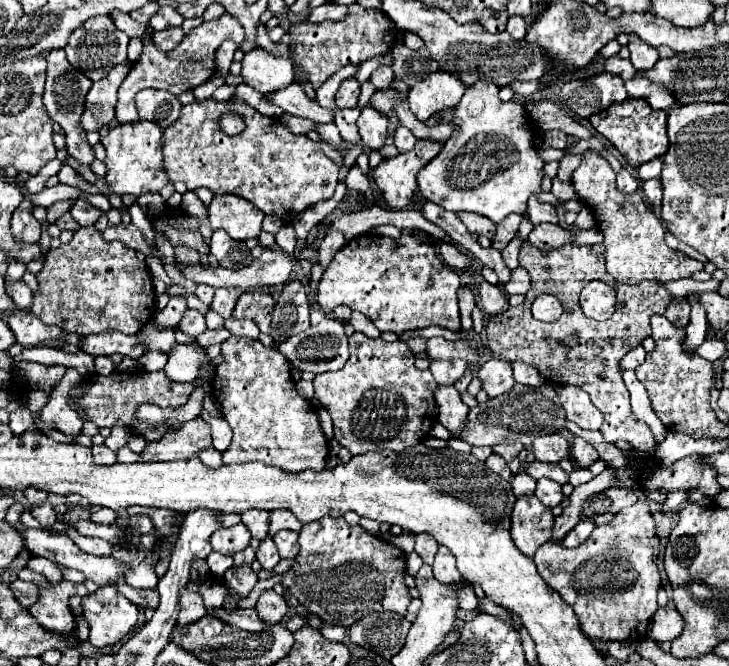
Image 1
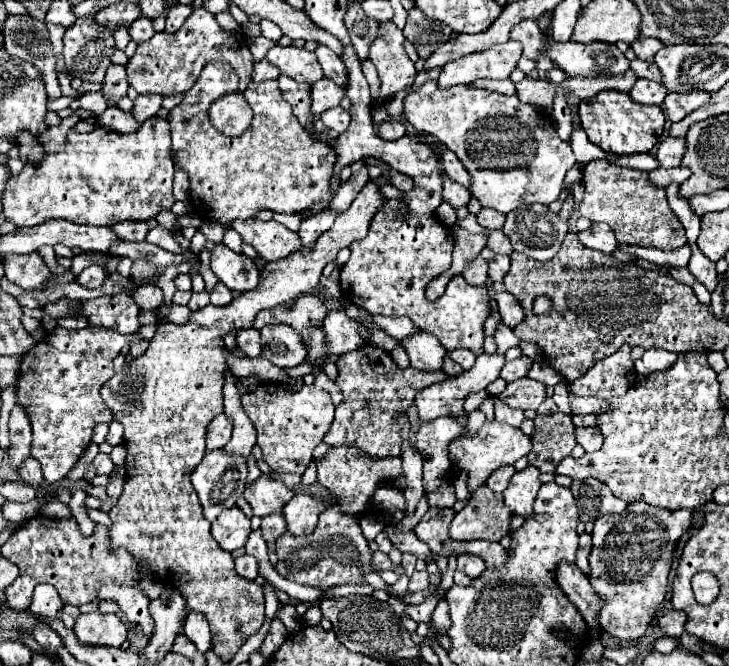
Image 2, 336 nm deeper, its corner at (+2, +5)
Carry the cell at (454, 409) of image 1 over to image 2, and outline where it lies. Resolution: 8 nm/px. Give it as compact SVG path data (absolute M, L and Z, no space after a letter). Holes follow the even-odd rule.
M418 331L414 339L402 343L408 357L410 365L418 371L442 371L442 363L446 357L446 349L440 345L440 341L424 331Z

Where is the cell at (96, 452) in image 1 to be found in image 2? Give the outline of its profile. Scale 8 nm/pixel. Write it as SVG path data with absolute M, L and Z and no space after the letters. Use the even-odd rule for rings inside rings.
M98 453L96 459L92 461L92 465L94 465L98 475L110 475L112 469L114 469L114 463L112 463L112 459L106 453Z

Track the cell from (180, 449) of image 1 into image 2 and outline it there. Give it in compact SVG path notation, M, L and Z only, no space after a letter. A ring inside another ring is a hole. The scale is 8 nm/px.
M224 415L214 417L206 429L206 449L222 449L230 441L230 435L232 423Z

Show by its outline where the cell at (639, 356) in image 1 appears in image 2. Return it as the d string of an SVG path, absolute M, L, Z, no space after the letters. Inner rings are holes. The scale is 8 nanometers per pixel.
M622 345L614 355L608 355L602 361L598 361L580 379L570 383L570 393L602 399L624 395L636 383L630 351L630 345Z

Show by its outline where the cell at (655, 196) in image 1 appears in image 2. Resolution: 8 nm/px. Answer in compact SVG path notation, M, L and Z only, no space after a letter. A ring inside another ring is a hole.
M666 137L660 147L658 147L658 163L660 167L668 169L668 167L678 167L680 165L680 159L684 155L684 139L670 139Z

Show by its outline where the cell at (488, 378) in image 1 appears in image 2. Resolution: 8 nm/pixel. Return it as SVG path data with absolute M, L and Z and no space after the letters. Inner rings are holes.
M520 357L520 359L514 359L514 361L508 361L502 371L500 371L500 377L510 383L510 381L516 381L520 377L524 377L530 369L530 361L526 357Z

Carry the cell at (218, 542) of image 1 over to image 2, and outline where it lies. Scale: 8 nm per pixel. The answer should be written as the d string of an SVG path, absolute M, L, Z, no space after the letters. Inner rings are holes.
M238 507L226 509L226 513L222 513L222 517L212 523L212 535L226 551L244 547L250 535L250 519Z

